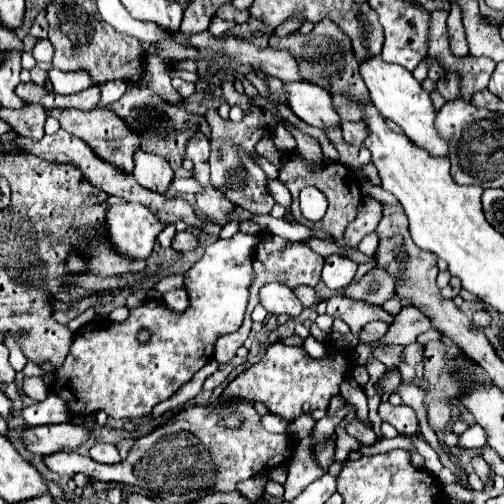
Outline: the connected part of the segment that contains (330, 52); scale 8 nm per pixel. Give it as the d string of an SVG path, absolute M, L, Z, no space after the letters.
M321 20L311 34L301 36L301 34L289 34L285 38L271 36L269 46L273 48L283 48L289 50L297 60L299 60L299 70L309 82L317 82L319 86L329 86L333 104L337 114L347 116L347 120L361 120L363 118L363 106L371 104L367 86L363 84L363 78L359 74L359 64L355 60L355 54L351 52L351 42L349 38L331 22L331 20Z

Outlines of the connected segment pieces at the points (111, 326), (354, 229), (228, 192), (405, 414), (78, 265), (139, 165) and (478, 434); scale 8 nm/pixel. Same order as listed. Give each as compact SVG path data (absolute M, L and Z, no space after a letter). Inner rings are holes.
M237 232L229 240L217 240L205 248L203 258L185 274L185 288L189 292L189 308L181 314L171 312L159 300L147 300L143 306L131 310L125 322L111 322L111 320L93 320L75 332L71 350L63 362L63 366L55 372L55 380L51 390L65 400L69 412L73 416L89 416L103 410L111 418L139 418L149 416L153 406L171 398L183 384L187 384L193 374L213 358L215 340L227 332L233 332L241 326L247 302L249 302L249 286L255 278L251 256L255 250L257 236ZM139 330L151 330L151 340L141 344L137 340Z
M363 198L357 218L347 226L347 232L345 232L345 240L351 248L355 248L367 234L375 232L377 224L381 220L381 210L383 210L383 206L377 200Z
M255 106L251 110L245 110L241 122L231 122L229 118L227 120L221 118L217 114L217 108L209 108L205 114L205 120L211 128L211 136L209 136L209 142L211 142L211 156L209 156L211 186L221 190L223 196L227 196L227 200L249 210L251 214L269 214L275 200L267 192L267 174L255 162L255 156L257 156L255 144L261 138L273 136L273 132L279 124L275 114L267 108Z
M381 402L377 408L379 416L383 418L383 422L389 422L391 426L397 428L399 434L407 434L413 436L419 432L419 422L415 416L415 410L401 404L401 406L393 406L391 402Z
M71 254L69 256L69 260L67 260L67 264L65 264L65 268L69 270L69 272L73 272L73 274L79 274L79 272L83 272L85 268L87 268L87 262L79 256L79 254Z
M141 148L133 154L133 160L135 160L133 170L135 180L153 192L165 194L173 180L173 168L169 166L169 162L163 156L143 152Z
M479 424L469 426L457 442L457 448L483 448L487 444L487 436L483 436L483 428L479 428Z

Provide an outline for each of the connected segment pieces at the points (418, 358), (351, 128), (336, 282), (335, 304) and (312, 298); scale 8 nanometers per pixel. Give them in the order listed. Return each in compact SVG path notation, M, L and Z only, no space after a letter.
M421 344L405 346L405 360L413 368L417 368L417 376L423 376L423 350L421 350Z
M345 122L341 128L343 128L343 138L347 144L363 144L363 140L369 134L369 128L365 122L363 124L361 122Z
M329 256L329 258L325 258L321 278L327 284L327 288L339 290L339 288L345 288L347 284L351 284L351 280L355 278L355 272L357 272L357 262L343 258L343 256Z
M334 296L327 300L326 313L333 318L342 319L355 336L359 335L367 320L385 320L387 324L391 324L393 320L393 316L383 308L375 308L368 302L347 300L345 296Z
M299 286L294 290L294 293L304 307L310 307L317 303L317 297L314 288L308 286Z

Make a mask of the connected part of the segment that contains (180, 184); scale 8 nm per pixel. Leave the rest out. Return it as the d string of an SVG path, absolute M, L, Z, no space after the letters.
M175 178L173 186L177 192L203 192L203 186L195 178Z

